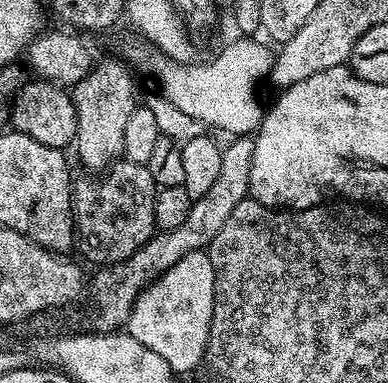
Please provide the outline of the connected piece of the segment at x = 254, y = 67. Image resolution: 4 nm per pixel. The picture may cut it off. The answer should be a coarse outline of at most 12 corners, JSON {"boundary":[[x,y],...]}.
{"boundary":[[148,40],[121,44],[124,63],[160,96],[230,137],[261,127],[257,91],[274,49],[231,41],[206,64],[181,64]]}

